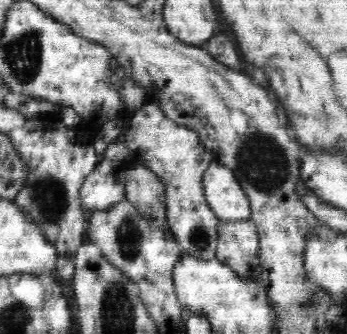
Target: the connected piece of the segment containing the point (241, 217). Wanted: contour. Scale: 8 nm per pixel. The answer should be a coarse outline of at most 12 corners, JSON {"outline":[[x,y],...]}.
{"outline":[[213,162],[205,198],[220,221],[248,221],[250,198],[234,171]]}

